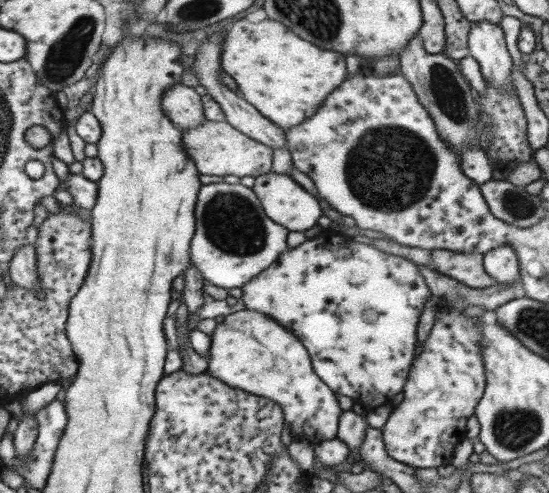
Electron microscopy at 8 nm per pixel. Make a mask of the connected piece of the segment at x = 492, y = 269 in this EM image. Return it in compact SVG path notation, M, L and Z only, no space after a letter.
M502 244L483 255L486 273L499 284L512 284L521 277L518 254L510 244Z

